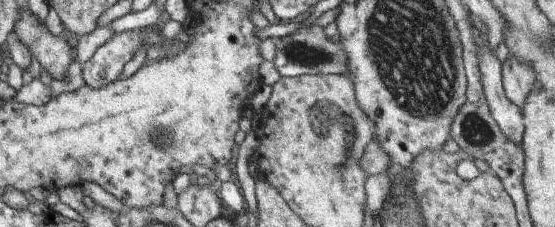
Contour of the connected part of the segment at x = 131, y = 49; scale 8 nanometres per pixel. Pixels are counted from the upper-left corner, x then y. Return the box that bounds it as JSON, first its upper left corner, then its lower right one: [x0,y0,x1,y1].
[81,29,157,90]

